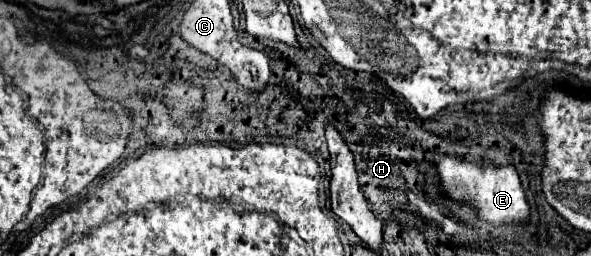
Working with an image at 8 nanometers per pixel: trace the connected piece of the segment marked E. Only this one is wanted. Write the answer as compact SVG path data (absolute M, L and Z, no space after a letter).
M439 156L437 172L441 178L441 190L453 200L467 202L479 210L479 218L499 224L527 224L529 204L521 188L521 180L513 166L483 166L461 160L457 156Z

